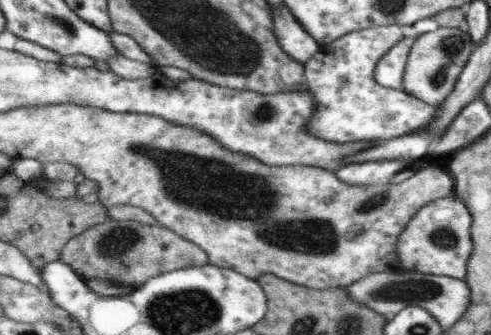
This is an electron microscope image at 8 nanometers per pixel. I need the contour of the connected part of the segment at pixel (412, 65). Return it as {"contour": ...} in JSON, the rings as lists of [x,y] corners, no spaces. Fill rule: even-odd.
{"contour":[[[441,27],[434,32],[424,33],[416,39],[415,45],[408,54],[402,90],[432,106],[447,102],[455,91],[461,73],[471,61],[471,51],[473,51],[473,43],[469,35],[459,29]]]}

